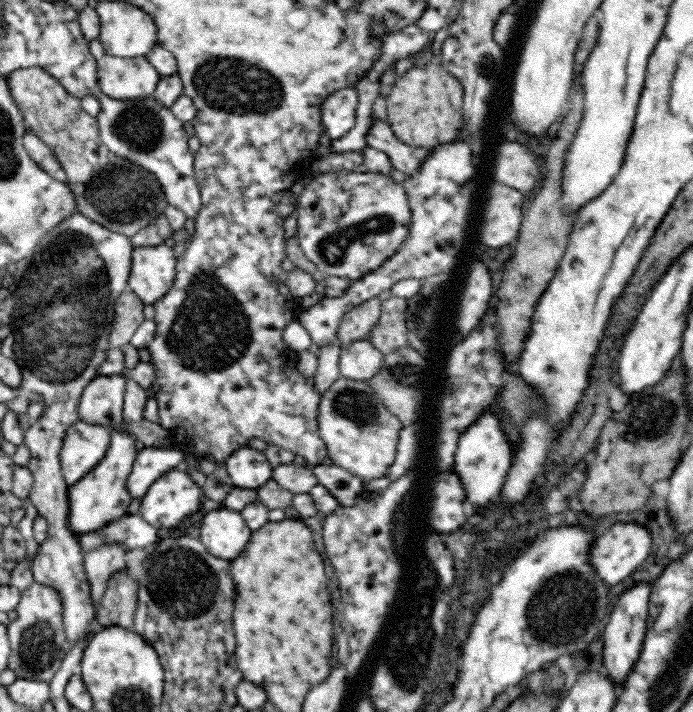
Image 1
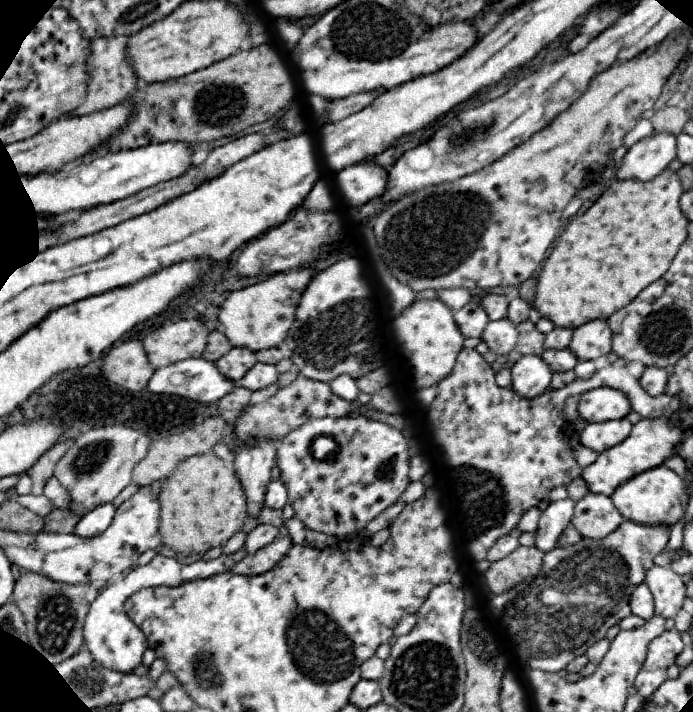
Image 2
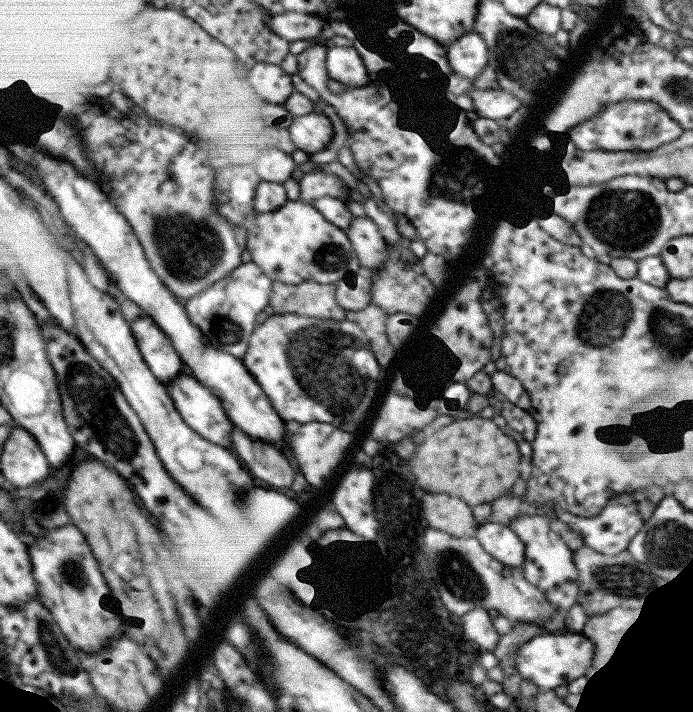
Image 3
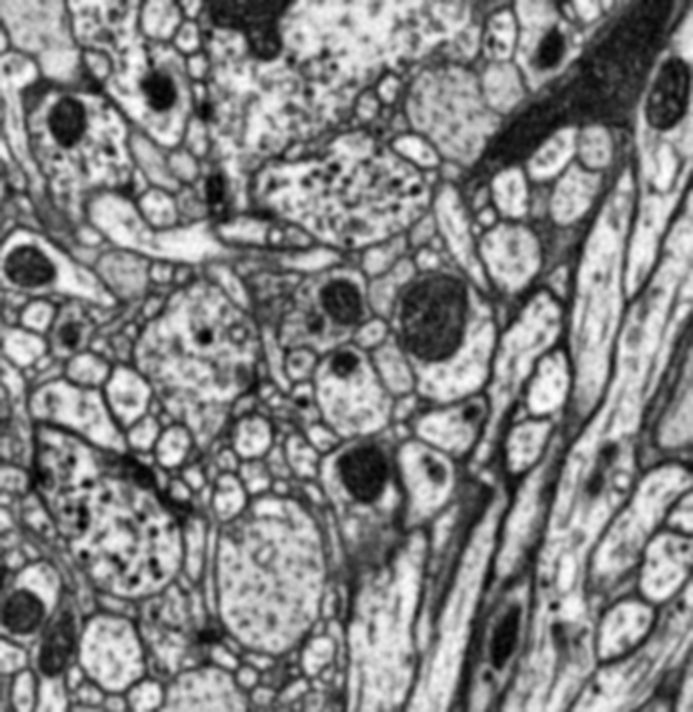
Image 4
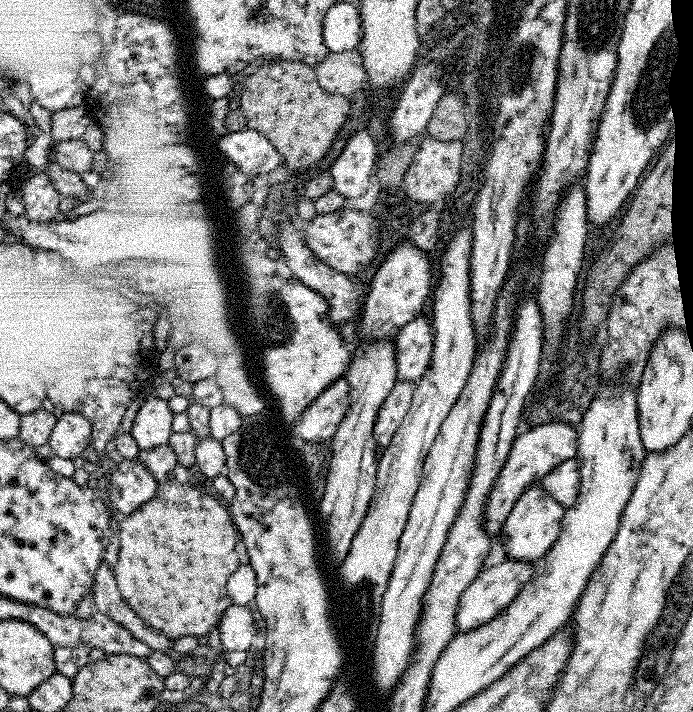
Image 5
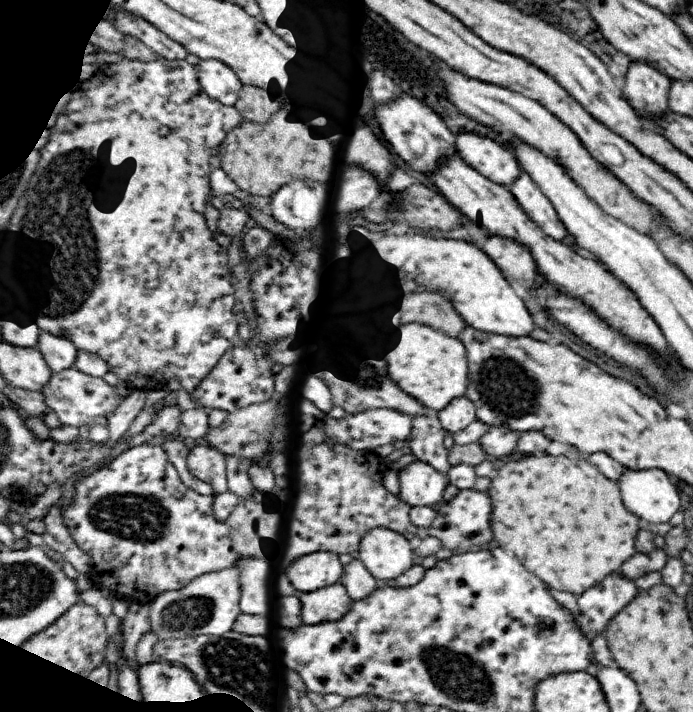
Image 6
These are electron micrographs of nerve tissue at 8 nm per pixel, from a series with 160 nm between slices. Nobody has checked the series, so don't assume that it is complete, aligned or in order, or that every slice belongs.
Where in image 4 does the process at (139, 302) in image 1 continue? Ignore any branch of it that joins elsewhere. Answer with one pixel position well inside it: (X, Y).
(129, 275)

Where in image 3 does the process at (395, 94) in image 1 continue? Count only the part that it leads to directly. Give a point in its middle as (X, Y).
(474, 461)

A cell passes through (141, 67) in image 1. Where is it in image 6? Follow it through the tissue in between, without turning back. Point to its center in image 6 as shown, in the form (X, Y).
(24, 367)

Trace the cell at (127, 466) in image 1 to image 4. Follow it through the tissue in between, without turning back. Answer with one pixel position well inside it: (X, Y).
(128, 393)

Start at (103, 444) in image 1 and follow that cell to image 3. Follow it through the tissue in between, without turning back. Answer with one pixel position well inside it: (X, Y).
(440, 5)

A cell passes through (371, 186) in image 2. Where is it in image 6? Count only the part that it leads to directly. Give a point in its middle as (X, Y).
(525, 191)

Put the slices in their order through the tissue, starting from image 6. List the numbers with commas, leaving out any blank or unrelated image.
6, 5, 4, 3, 2, 1

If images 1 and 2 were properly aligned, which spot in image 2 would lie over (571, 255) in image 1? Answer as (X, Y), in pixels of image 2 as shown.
(155, 272)

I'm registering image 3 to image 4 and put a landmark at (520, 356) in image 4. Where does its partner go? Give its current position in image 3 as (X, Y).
(249, 411)

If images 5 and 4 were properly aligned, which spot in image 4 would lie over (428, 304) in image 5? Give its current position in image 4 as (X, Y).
(569, 325)

